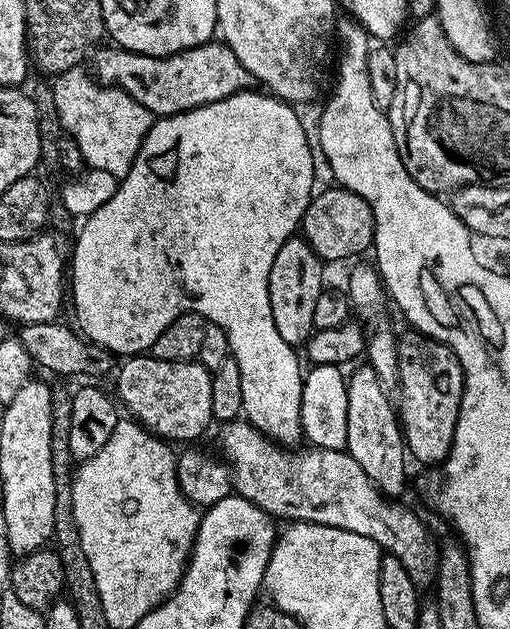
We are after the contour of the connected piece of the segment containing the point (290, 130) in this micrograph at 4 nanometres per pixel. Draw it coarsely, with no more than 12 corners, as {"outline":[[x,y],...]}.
{"outline":[[294,106],[152,122],[69,257],[78,330],[225,329],[243,415],[304,438],[269,269],[300,230]]}

